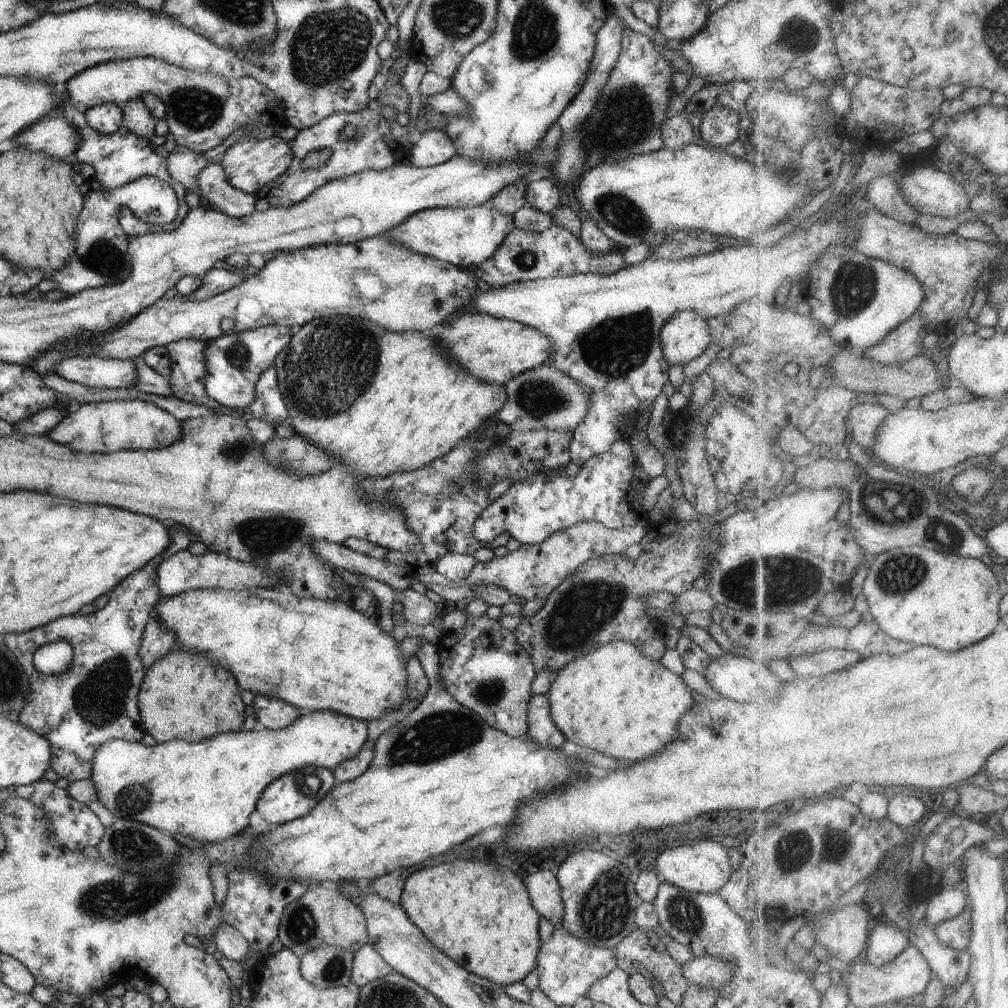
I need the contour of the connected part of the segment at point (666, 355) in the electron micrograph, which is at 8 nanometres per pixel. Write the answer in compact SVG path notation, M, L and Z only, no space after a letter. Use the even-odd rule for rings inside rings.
M680 311L672 315L660 329L663 358L669 366L684 366L698 358L710 344L707 319L696 311Z

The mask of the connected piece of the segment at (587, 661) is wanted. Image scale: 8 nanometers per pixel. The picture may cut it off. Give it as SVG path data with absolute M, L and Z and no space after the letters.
M613 640L556 671L546 695L552 720L566 740L627 764L644 760L676 740L679 718L694 702L690 691L682 677L660 661L646 658L629 642Z

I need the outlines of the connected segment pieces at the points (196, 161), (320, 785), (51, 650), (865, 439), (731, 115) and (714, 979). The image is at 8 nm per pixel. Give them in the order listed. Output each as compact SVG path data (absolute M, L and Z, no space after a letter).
M178 145L166 160L170 176L182 184L188 193L199 194L201 192L197 176L204 167L212 162L206 159L204 153L197 153Z
M317 766L302 767L296 771L284 773L264 788L255 809L268 824L284 824L307 815L334 784L336 784L336 777L332 774L332 770Z
M65 640L42 645L32 658L34 666L42 674L66 672L73 661L73 646Z
M862 403L850 413L847 428L852 430L854 440L870 452L878 442L879 430L892 413L879 403Z
M715 105L704 113L699 131L707 146L722 150L742 133L739 114L728 107Z
M719 956L694 957L682 966L690 984L711 989L724 986L735 973L735 964Z

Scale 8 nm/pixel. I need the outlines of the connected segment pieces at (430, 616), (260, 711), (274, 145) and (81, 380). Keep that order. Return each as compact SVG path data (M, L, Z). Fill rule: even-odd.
M411 588L400 590L393 589L394 600L400 602L403 617L410 624L436 624L439 621L436 603L428 599L426 595L418 593Z
M256 696L252 704L254 716L267 729L278 730L290 726L299 716L300 710L282 699Z
M246 132L232 147L228 148L217 159L225 170L227 179L232 186L245 193L256 194L257 190L272 182L280 173L286 172L294 158L289 143L283 139L272 136L262 140L250 139Z
M95 356L70 357L62 359L56 365L55 372L66 380L97 389L131 389L136 387L138 382L136 365L133 360L128 359L103 359Z

